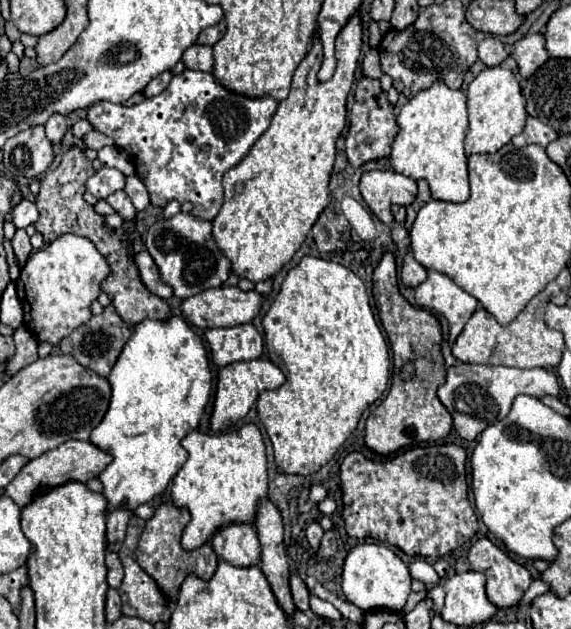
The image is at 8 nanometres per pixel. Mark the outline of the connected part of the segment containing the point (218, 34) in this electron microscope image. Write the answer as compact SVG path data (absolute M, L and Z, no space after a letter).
M221 21L221 23L213 25L213 27L203 29L203 31L199 33L197 43L199 43L199 45L215 45L223 35L225 35L225 23Z

